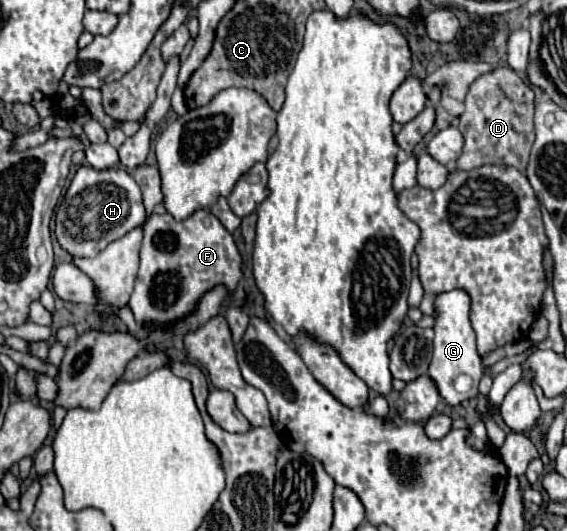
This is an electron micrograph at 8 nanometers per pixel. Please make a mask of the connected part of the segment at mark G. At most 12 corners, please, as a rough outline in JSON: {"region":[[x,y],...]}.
{"region":[[437,296],[429,378],[449,406],[483,376],[469,296]]}

